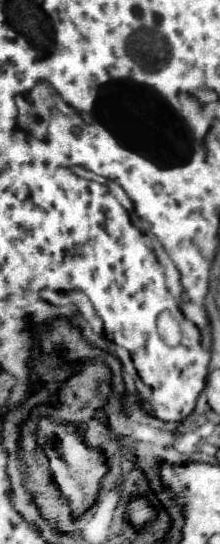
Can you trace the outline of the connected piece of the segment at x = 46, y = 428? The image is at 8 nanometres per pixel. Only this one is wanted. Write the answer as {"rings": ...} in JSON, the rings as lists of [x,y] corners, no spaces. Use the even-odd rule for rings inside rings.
{"rings":[[[49,418],[39,420],[37,436],[39,436],[39,444],[43,446],[45,454],[49,456],[51,472],[53,472],[55,480],[59,482],[63,496],[69,500],[69,504],[73,508],[73,516],[79,516],[81,512],[85,512],[93,504],[93,500],[97,496],[97,490],[99,490],[99,482],[107,474],[105,460],[103,460],[101,452],[89,448],[81,440],[81,436],[77,434],[75,428],[59,426],[53,420],[49,420]]]}

